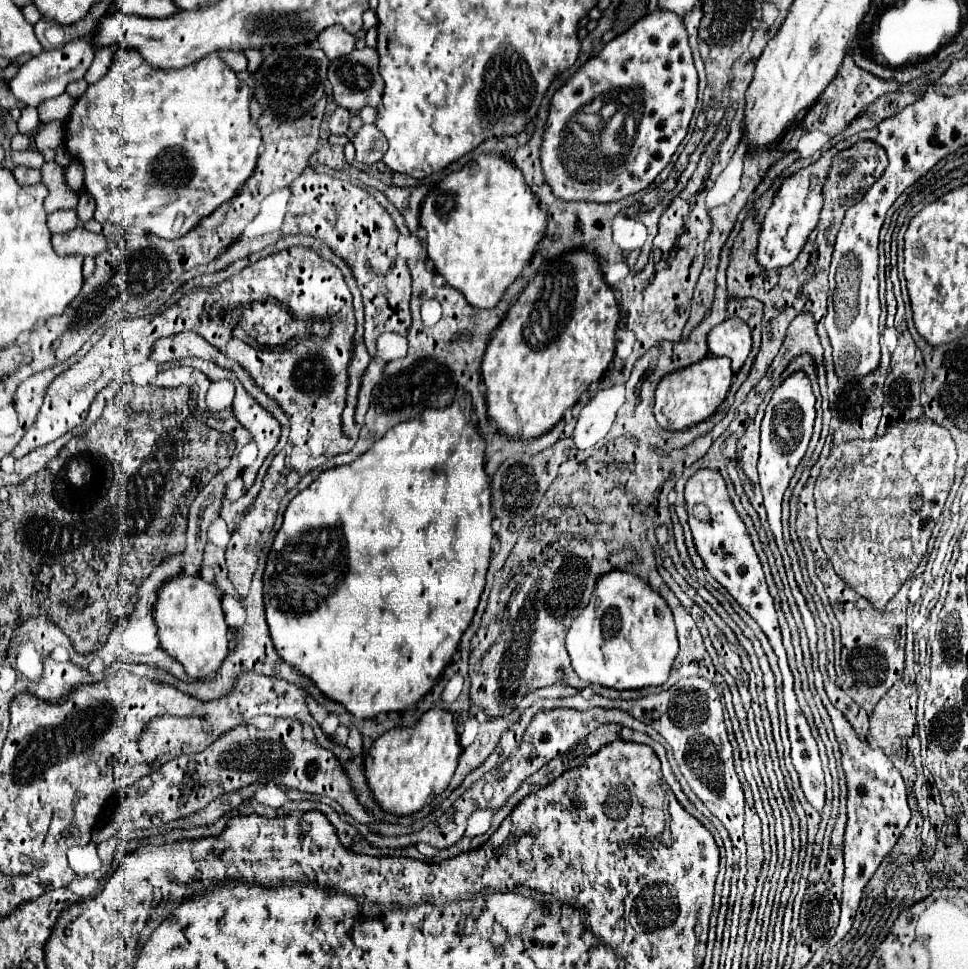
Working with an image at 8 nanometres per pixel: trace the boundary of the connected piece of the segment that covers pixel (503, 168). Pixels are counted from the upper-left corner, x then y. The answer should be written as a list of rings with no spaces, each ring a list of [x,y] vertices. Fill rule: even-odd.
[[[489,152],[481,154],[469,166],[447,174],[435,188],[431,188],[421,206],[419,224],[427,232],[425,244],[429,260],[435,264],[435,270],[447,280],[447,284],[461,290],[471,306],[493,308],[503,292],[521,274],[523,266],[533,258],[533,252],[545,234],[547,220],[531,194],[531,188],[523,182],[521,170],[501,154]]]

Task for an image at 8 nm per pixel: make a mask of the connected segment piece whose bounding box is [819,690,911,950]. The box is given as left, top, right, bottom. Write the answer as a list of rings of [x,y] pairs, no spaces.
[[[819,690],[823,694],[823,704],[831,716],[837,742],[843,754],[843,770],[847,776],[847,828],[845,828],[845,880],[843,880],[843,898],[841,898],[841,920],[835,930],[835,936],[825,944],[827,950],[835,948],[845,934],[851,930],[851,924],[855,920],[855,914],[861,904],[863,890],[883,858],[893,850],[893,846],[899,842],[903,830],[907,828],[911,820],[911,810],[907,806],[907,794],[905,794],[905,782],[897,768],[889,762],[889,758],[883,754],[881,748],[861,742],[855,734],[855,730],[849,726],[849,722],[843,718],[839,710],[833,708],[829,698],[825,696],[825,690]]]

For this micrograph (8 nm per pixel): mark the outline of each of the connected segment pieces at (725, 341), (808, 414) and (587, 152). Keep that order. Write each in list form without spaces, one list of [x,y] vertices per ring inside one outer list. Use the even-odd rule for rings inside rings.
[[[729,318],[709,332],[707,344],[713,356],[731,358],[733,372],[739,372],[751,352],[751,330],[741,318]]]
[[[797,370],[785,378],[767,404],[761,424],[761,456],[759,456],[759,484],[763,494],[763,506],[781,506],[789,480],[795,474],[797,464],[803,460],[815,422],[815,396],[805,372]]]
[[[655,10],[653,14],[641,18],[625,34],[611,40],[597,56],[587,60],[553,94],[539,148],[543,176],[553,196],[561,200],[609,204],[649,188],[657,178],[657,174],[669,164],[679,144],[683,142],[695,104],[697,104],[697,72],[693,66],[691,48],[687,44],[687,32],[683,20],[675,18],[675,14],[663,14],[661,10]],[[615,92],[621,94],[621,100],[633,100],[633,108],[627,108],[623,104],[609,120],[603,120],[601,112],[597,114],[585,112],[587,106],[591,106],[595,100],[601,98],[601,104],[605,104],[603,100],[607,100]]]

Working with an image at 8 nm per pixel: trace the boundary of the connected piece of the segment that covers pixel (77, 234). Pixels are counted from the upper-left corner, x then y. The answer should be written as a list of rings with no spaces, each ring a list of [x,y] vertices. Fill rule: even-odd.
[[[73,228],[65,234],[53,236],[53,248],[59,256],[89,256],[97,258],[107,252],[107,240],[103,234],[93,234],[83,228]]]

